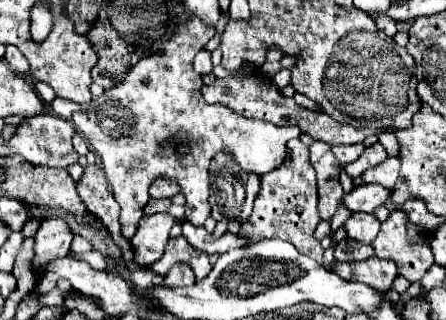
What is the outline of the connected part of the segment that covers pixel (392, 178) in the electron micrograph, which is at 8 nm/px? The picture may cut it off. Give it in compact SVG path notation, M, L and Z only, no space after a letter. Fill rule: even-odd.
M387 157L381 165L375 165L373 169L367 169L361 175L363 183L379 183L385 189L393 189L399 177L399 159L397 157Z

